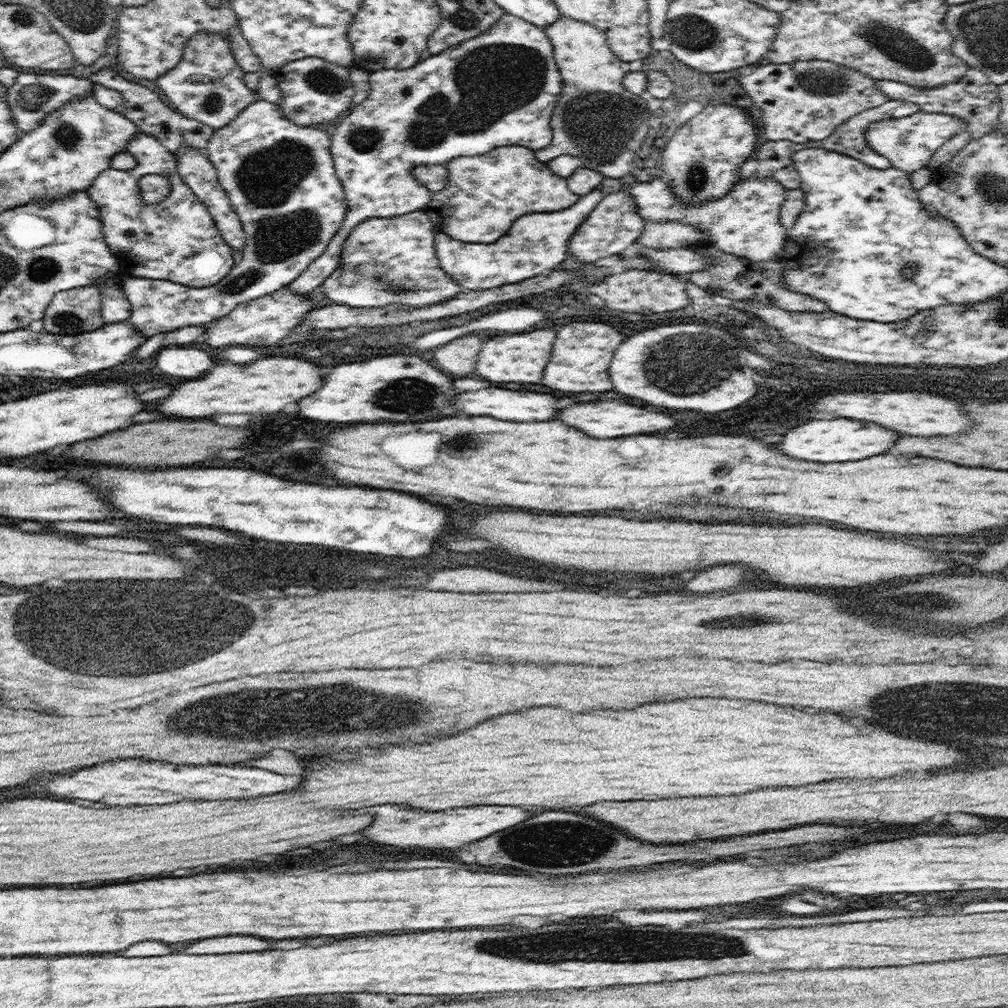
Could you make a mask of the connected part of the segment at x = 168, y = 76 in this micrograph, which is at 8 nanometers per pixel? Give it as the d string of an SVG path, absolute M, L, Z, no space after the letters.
M198 31L183 46L183 52L178 65L155 79L179 114L203 122L213 129L220 129L260 98L258 92L252 92L246 86L245 72L236 62L226 34L219 36L218 33Z

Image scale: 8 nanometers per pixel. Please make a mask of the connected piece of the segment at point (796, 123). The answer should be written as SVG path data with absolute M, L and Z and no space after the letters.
M802 60L802 62L792 62L792 64L769 63L756 68L744 68L739 71L738 82L744 88L746 96L750 96L752 102L762 112L760 137L768 138L770 141L790 140L793 144L824 140L834 132L838 124L844 124L851 120L852 116L877 108L888 101L880 90L874 88L874 83L876 83L874 78L866 76L864 72L856 68L852 70L848 66L840 66L830 60L810 60L810 62Z

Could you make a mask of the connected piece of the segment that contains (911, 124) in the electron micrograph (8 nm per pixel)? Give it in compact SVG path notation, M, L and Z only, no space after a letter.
M920 111L898 119L870 122L866 128L866 141L876 153L888 158L892 167L912 173L926 167L936 150L962 130L966 130L966 121L962 118Z

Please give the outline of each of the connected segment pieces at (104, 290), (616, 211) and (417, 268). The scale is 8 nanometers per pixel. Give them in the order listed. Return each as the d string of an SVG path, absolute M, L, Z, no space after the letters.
M106 273L92 281L91 285L96 286L102 296L102 320L106 324L124 322L131 315L130 301L125 295L123 283L120 283L122 279L122 273Z
M630 188L603 195L602 200L588 213L578 230L570 237L567 250L578 262L602 263L615 254L622 255L637 246L638 237L644 231L646 220L638 214L636 202L630 196Z
M423 208L405 215L360 221L348 233L346 242L342 245L340 263L322 283L324 296L332 304L345 304L352 308L384 308L390 304L424 308L458 296L464 290L440 267L440 259L436 257L435 236L438 229Z

